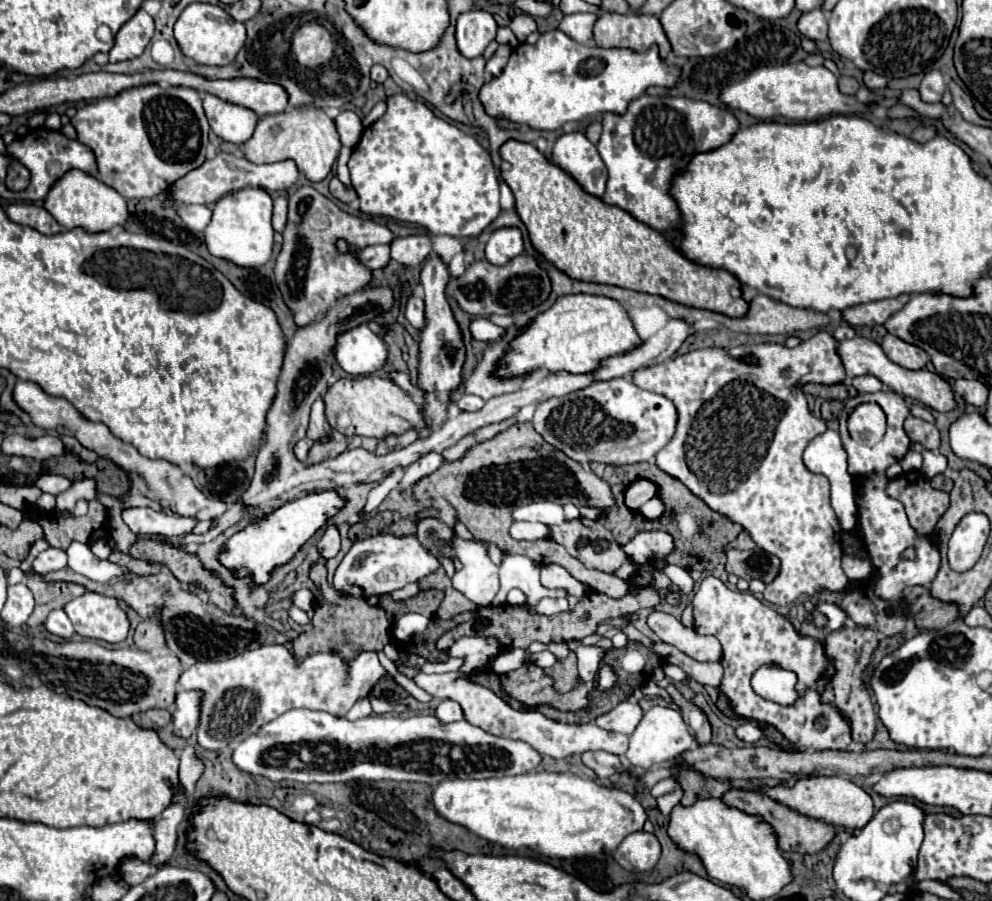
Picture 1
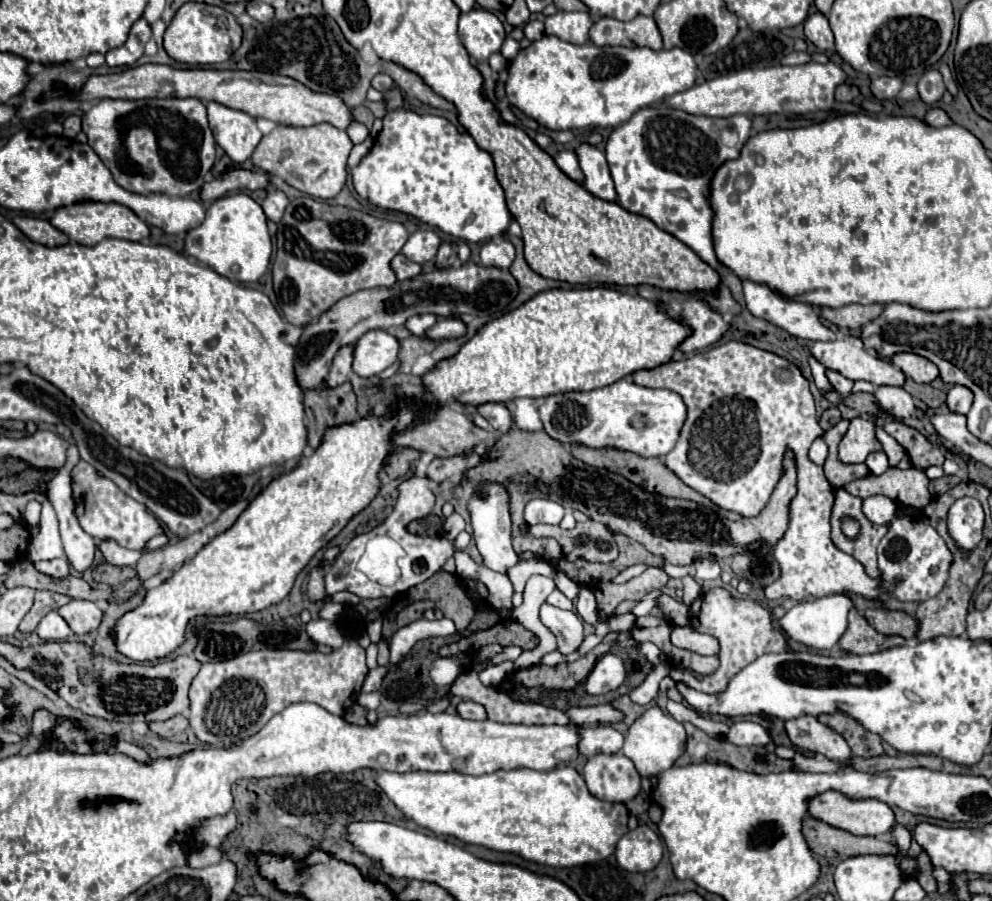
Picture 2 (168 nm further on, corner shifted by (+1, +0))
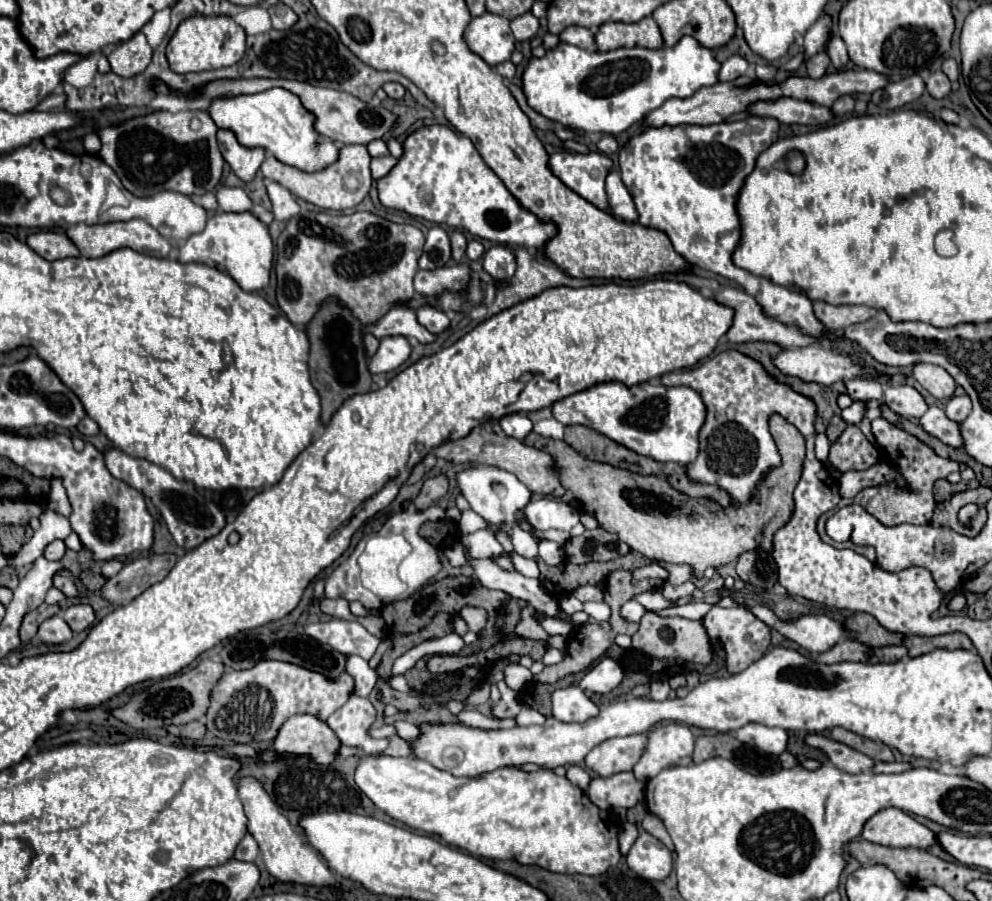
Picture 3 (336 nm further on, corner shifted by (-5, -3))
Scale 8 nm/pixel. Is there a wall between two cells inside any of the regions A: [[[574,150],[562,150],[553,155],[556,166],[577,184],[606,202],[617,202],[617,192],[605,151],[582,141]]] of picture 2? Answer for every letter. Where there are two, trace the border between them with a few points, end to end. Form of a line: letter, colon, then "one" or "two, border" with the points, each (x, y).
A: two, border (575, 149), (577, 162), (584, 177), (583, 184)

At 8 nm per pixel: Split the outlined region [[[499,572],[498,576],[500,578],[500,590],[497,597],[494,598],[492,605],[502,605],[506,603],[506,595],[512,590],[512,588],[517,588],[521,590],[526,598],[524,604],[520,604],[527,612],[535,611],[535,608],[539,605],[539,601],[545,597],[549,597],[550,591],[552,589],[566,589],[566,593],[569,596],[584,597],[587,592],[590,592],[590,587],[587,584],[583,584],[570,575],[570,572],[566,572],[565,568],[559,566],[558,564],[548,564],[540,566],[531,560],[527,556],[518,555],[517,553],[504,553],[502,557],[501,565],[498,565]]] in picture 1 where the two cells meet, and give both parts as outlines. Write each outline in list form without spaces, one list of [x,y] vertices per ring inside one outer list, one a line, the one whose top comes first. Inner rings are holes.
[[[504,553],[501,565],[498,565],[498,567],[500,590],[492,605],[506,603],[506,595],[512,588],[517,588],[523,592],[526,600],[524,604],[520,605],[527,612],[535,611],[539,601],[549,597],[551,590],[542,586],[540,565],[535,560],[517,553]]]
[[[548,564],[540,566],[540,581],[544,588],[552,589],[566,589],[569,596],[584,597],[587,592],[590,592],[590,587],[583,584],[566,572],[565,568],[558,564]]]

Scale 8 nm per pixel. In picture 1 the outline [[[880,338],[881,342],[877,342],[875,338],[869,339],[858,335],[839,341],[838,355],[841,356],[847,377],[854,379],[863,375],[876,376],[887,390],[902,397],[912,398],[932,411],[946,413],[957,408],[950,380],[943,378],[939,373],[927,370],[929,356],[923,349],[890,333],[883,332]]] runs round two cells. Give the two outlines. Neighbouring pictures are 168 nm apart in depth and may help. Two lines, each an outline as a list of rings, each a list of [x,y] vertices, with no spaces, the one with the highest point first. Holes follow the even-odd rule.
[[[883,332],[880,338],[881,342],[879,343],[885,351],[885,355],[895,364],[899,364],[899,366],[903,366],[908,370],[926,368],[929,356],[923,349],[918,348],[915,344],[898,339],[898,336],[890,333]]]
[[[858,335],[839,341],[838,355],[841,356],[846,376],[849,378],[854,379],[856,376],[863,375],[876,376],[887,390],[900,394],[902,397],[912,398],[920,405],[932,409],[932,411],[946,413],[957,408],[953,387],[949,384],[950,380],[943,378],[939,373],[935,374],[935,372],[927,370],[927,368],[908,370],[899,364],[895,364],[885,355],[885,351],[880,343],[875,341],[875,338],[869,339]]]

